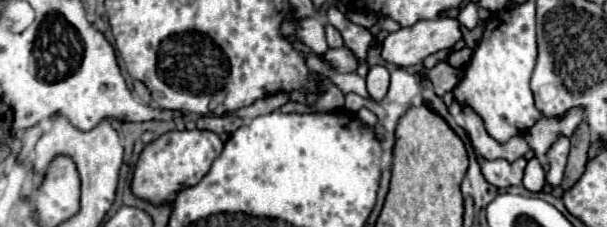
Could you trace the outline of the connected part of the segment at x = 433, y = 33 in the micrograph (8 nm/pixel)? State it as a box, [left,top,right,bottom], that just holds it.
[382,16,462,68]

